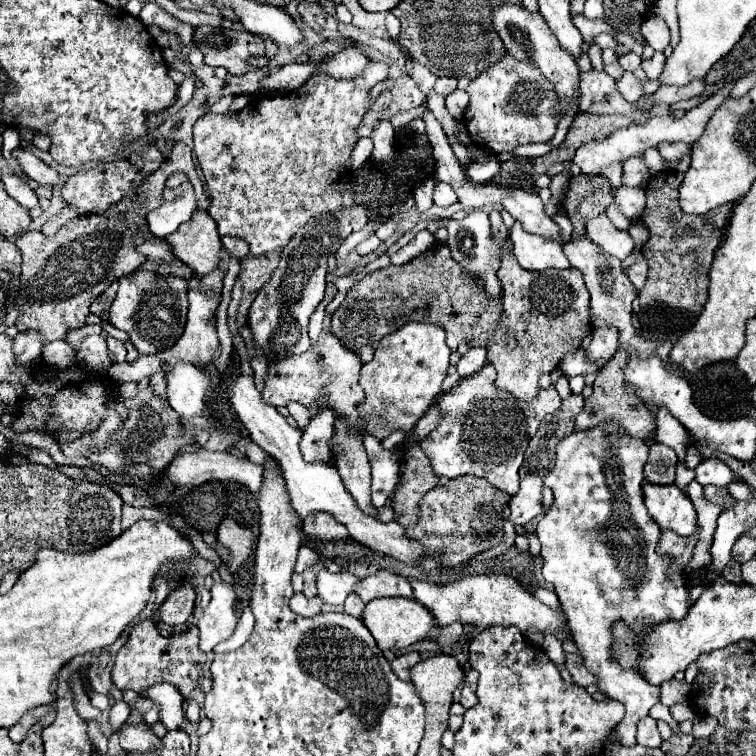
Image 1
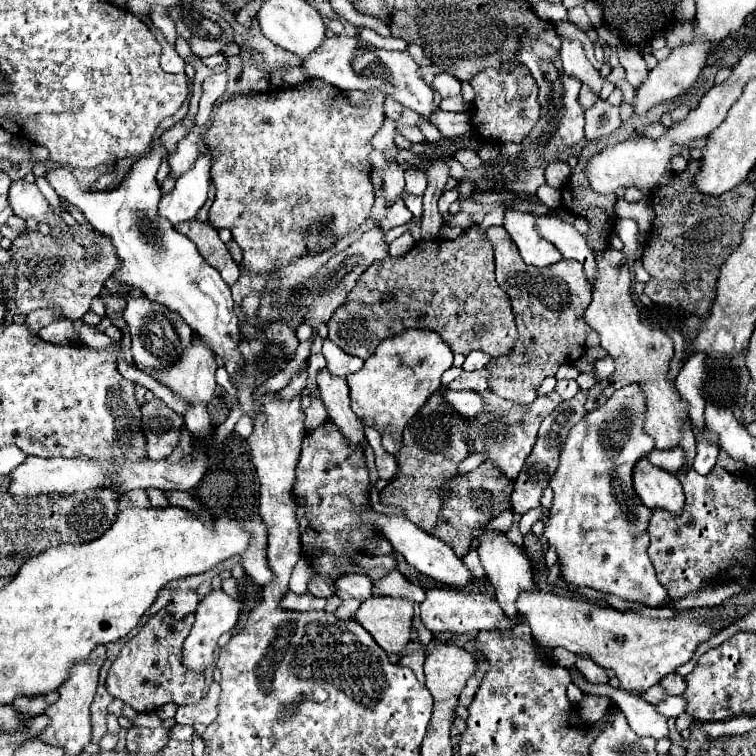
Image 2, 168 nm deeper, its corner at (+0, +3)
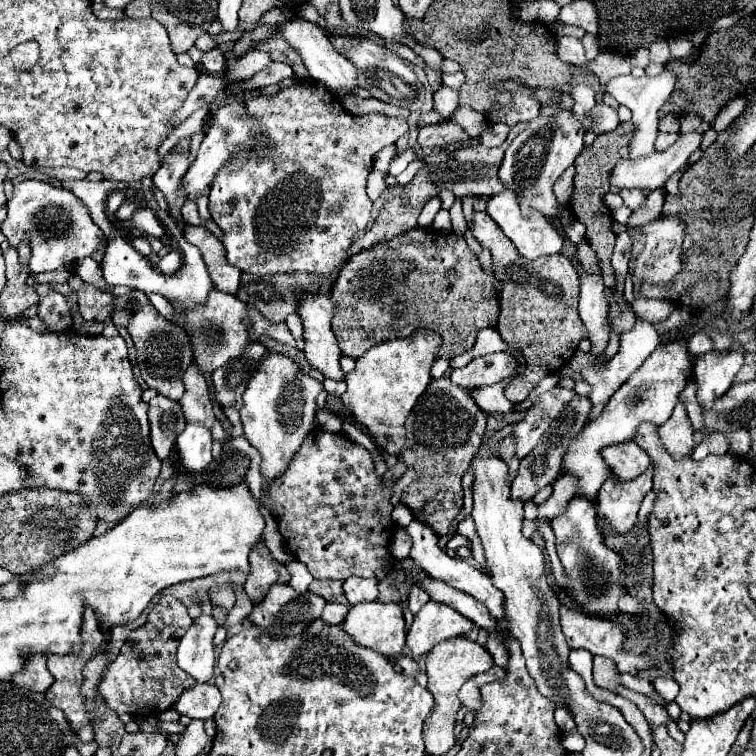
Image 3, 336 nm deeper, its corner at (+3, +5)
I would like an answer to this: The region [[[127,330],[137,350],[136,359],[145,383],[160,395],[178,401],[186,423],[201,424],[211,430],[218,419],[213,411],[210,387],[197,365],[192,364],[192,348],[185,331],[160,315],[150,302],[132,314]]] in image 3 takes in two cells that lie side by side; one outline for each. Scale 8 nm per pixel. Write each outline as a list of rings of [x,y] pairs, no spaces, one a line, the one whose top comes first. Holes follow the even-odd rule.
[[[150,302],[132,314],[127,330],[137,350],[136,359],[145,383],[160,395],[179,402],[184,395],[182,377],[192,364],[192,348],[185,331],[160,315]]]
[[[191,364],[182,377],[184,395],[178,402],[185,416],[186,423],[201,424],[211,430],[215,422],[210,387],[197,365]]]

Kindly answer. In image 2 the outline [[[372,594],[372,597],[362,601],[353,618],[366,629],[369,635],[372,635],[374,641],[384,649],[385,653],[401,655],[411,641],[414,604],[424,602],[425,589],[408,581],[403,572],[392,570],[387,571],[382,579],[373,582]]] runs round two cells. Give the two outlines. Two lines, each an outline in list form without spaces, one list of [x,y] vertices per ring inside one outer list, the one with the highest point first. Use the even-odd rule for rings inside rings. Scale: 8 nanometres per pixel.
[[[387,571],[386,576],[373,582],[373,596],[402,597],[413,601],[414,604],[424,602],[425,589],[408,581],[403,572]]]
[[[372,596],[362,601],[354,615],[385,653],[401,655],[413,630],[414,602],[402,597]]]

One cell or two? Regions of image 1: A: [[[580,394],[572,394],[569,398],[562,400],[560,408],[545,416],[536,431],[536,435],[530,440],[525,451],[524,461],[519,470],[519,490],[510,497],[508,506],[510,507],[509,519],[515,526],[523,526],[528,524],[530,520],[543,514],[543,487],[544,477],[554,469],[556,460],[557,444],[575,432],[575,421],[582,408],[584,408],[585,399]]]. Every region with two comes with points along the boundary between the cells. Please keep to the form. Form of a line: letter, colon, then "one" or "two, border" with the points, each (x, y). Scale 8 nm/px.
A: one

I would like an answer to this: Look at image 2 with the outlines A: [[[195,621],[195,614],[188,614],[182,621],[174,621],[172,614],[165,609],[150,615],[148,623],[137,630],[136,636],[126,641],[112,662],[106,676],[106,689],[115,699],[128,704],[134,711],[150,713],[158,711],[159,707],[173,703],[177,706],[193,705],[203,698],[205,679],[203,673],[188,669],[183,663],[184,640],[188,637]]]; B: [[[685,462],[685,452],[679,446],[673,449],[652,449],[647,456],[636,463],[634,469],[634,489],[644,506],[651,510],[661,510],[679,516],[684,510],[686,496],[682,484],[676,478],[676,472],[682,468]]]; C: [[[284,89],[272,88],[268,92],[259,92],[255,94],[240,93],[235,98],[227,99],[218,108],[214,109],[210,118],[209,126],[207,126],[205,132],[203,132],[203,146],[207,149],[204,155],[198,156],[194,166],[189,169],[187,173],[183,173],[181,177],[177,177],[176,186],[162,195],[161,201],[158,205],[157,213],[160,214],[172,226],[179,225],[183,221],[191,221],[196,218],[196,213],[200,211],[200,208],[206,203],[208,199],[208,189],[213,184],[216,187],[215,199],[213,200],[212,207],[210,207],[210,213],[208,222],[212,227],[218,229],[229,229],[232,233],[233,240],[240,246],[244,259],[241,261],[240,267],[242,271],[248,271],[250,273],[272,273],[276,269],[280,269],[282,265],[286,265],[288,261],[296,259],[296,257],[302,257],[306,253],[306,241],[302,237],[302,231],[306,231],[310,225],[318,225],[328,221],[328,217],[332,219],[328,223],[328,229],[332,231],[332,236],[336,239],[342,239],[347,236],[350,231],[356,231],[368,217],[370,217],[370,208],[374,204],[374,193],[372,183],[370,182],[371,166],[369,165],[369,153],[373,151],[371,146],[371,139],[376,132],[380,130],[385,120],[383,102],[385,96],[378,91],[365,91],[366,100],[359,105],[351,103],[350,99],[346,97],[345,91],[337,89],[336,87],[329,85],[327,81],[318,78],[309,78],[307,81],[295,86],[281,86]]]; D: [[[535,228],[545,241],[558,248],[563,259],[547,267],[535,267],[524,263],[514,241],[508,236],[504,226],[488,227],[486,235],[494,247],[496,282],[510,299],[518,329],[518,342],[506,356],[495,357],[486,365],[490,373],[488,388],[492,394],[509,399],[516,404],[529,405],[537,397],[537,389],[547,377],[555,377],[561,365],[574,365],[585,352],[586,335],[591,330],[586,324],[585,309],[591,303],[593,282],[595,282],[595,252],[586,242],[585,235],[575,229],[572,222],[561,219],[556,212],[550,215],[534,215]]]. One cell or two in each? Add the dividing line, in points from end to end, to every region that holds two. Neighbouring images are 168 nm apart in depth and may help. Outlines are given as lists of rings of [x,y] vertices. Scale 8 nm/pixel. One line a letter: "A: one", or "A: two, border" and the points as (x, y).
A: one
B: two, border (647, 456), (653, 464), (674, 474)
C: two, border (206, 151), (210, 155), (209, 175), (211, 181)
D: two, border (563, 258), (576, 260), (582, 266), (585, 276), (592, 282)

